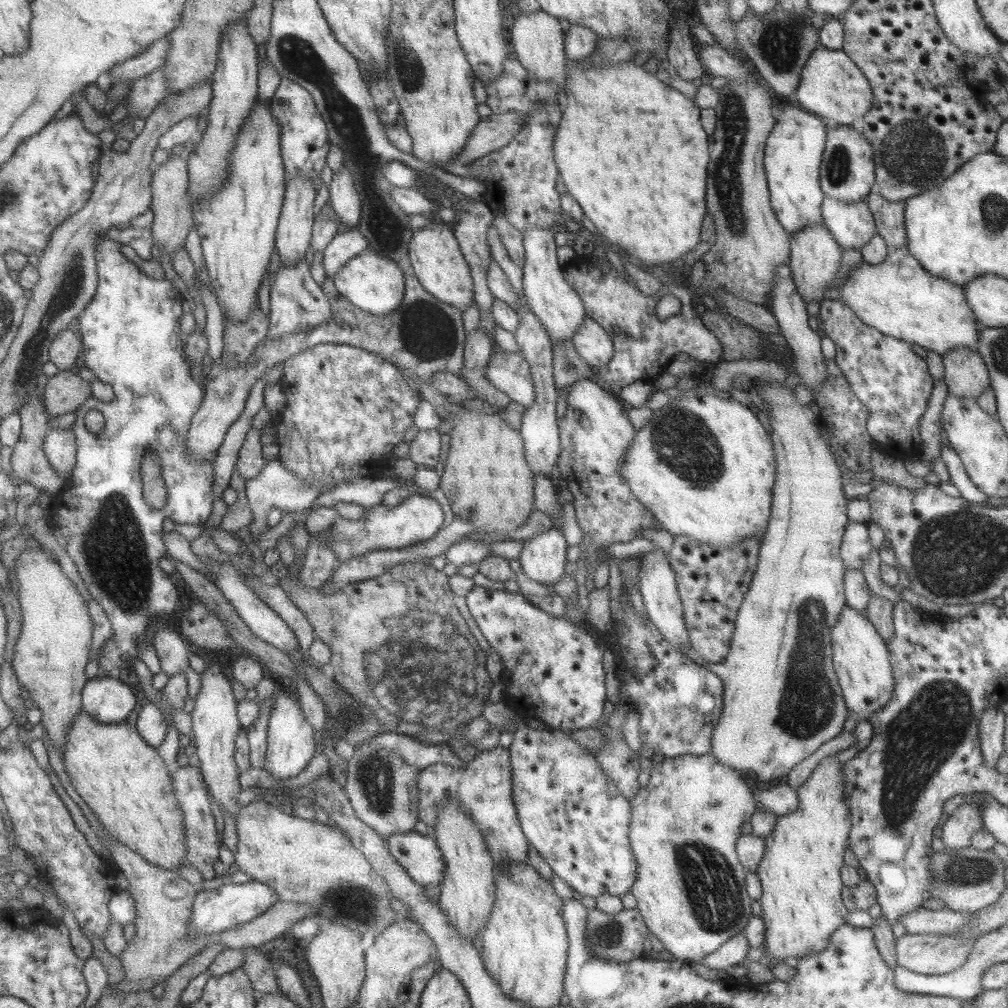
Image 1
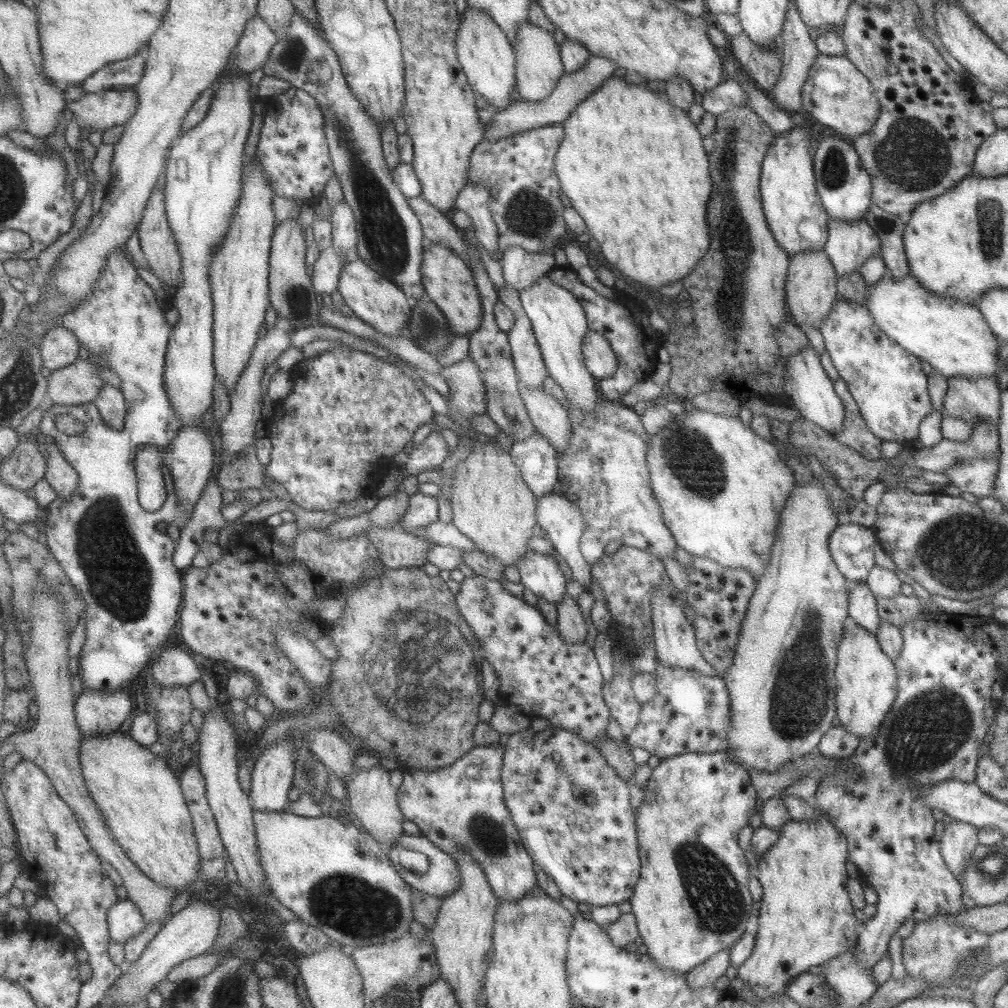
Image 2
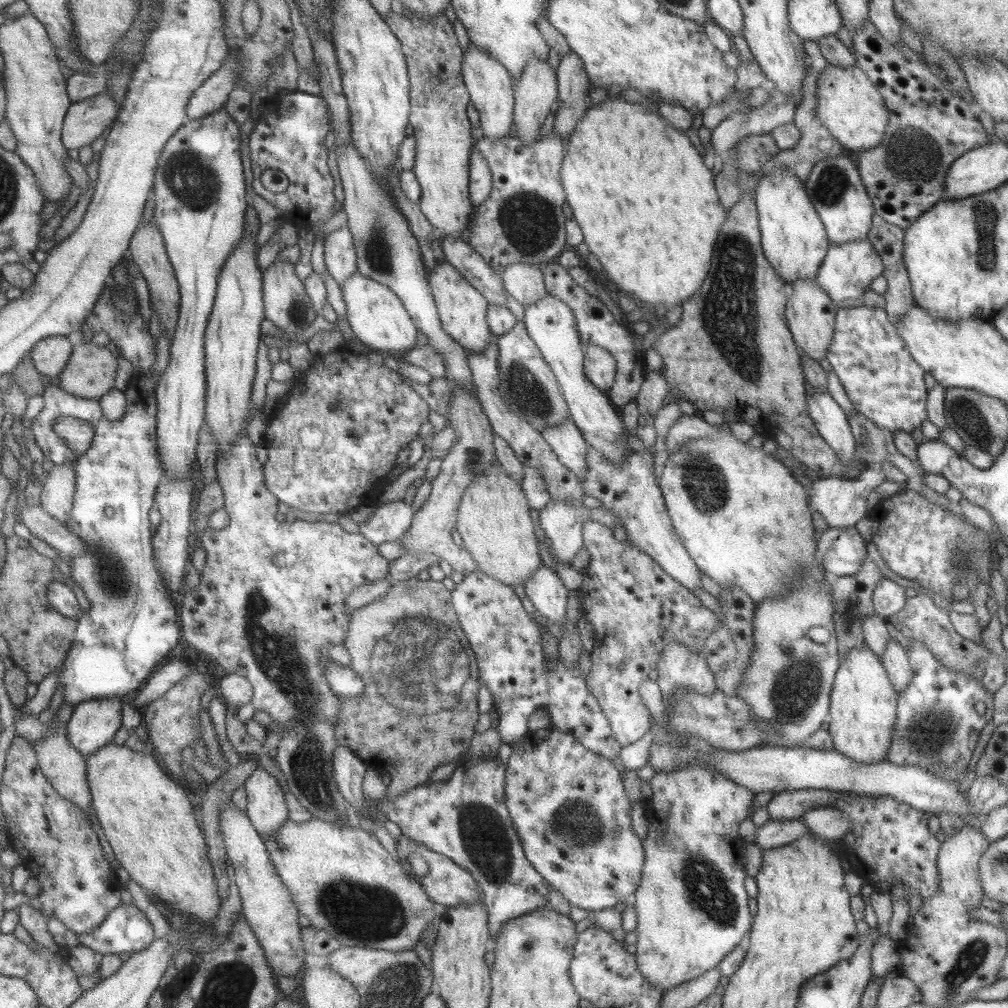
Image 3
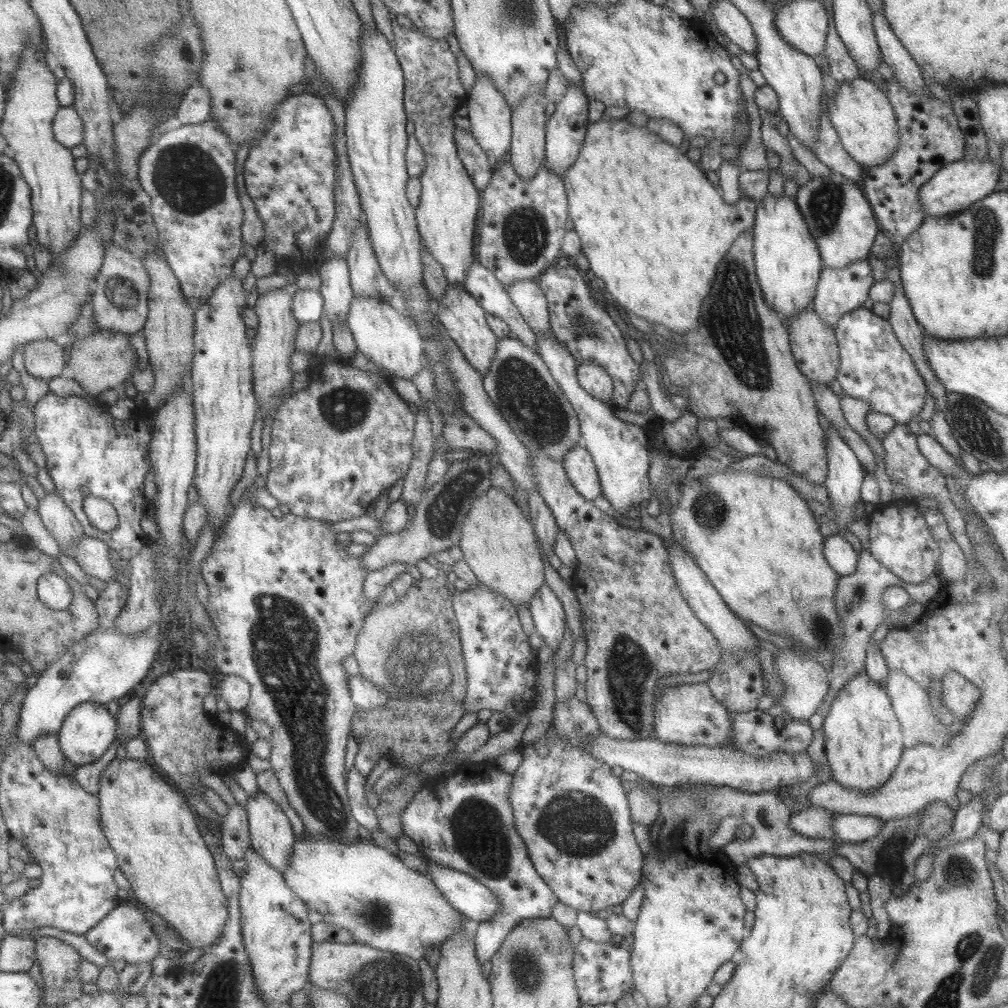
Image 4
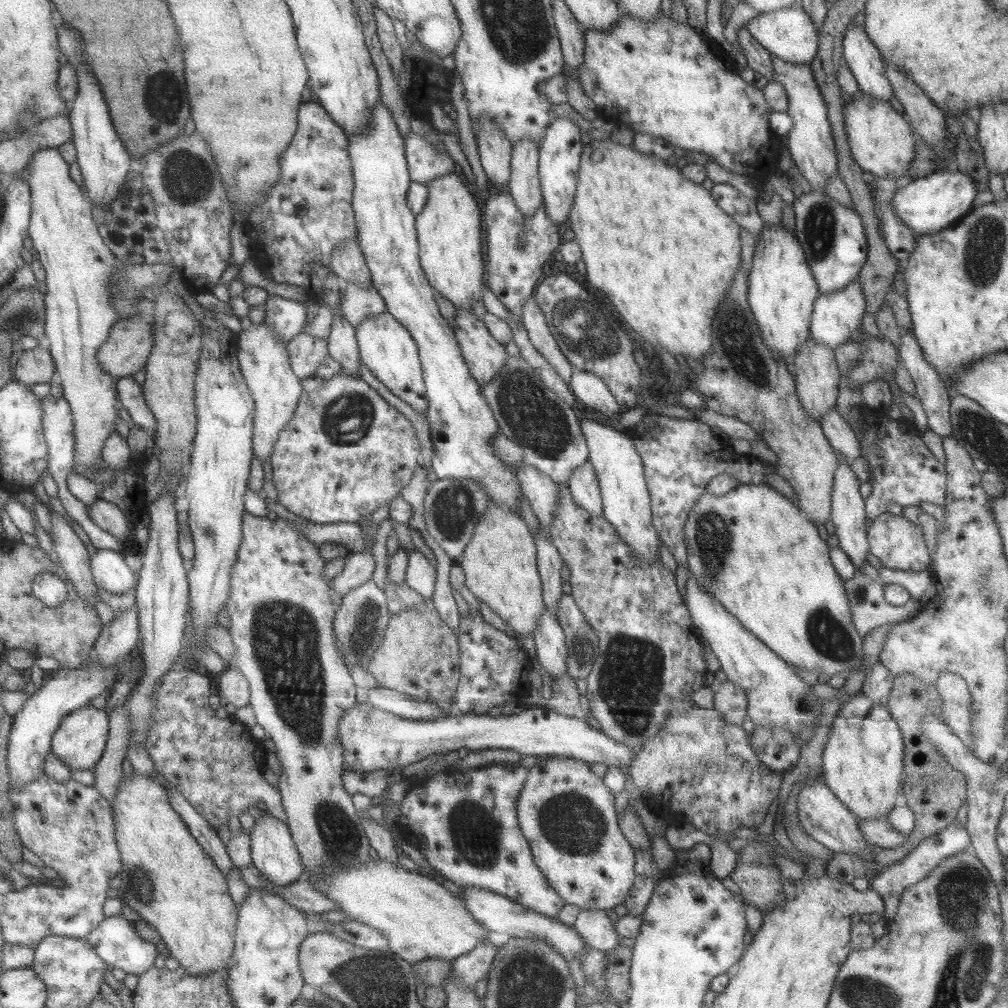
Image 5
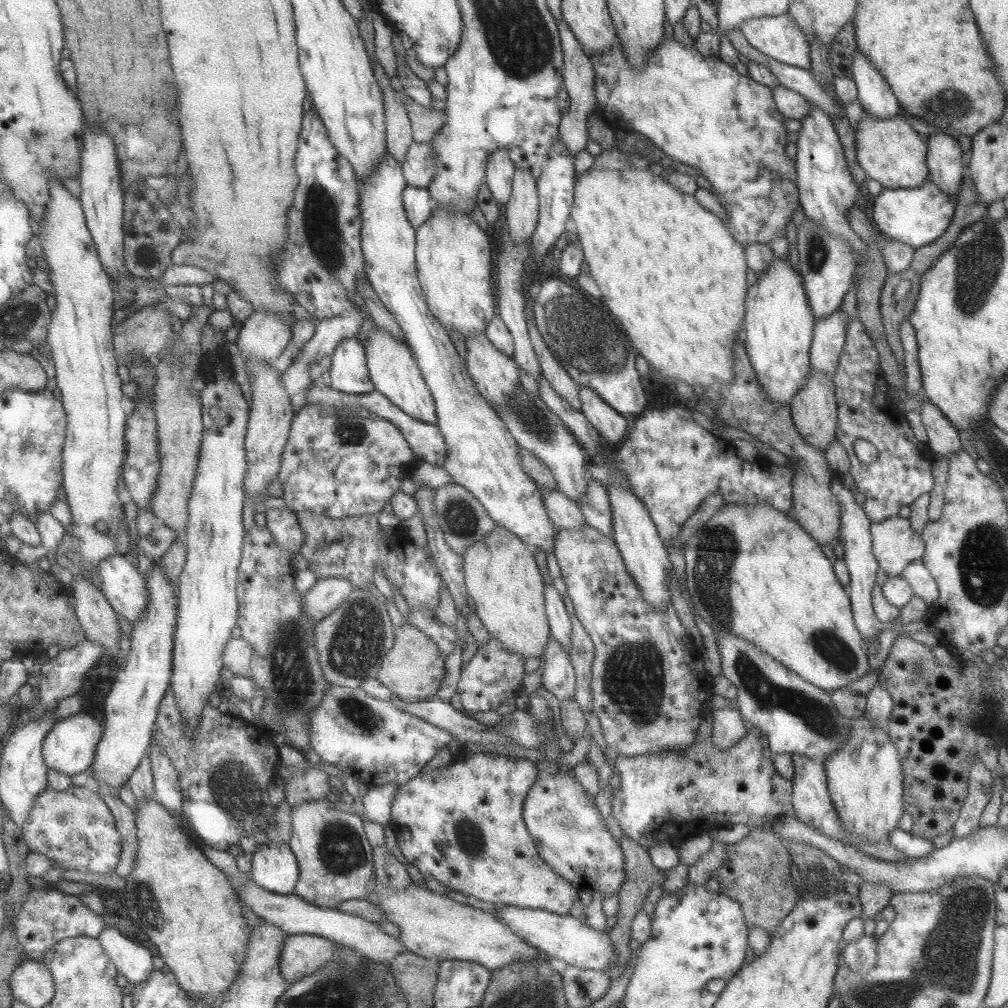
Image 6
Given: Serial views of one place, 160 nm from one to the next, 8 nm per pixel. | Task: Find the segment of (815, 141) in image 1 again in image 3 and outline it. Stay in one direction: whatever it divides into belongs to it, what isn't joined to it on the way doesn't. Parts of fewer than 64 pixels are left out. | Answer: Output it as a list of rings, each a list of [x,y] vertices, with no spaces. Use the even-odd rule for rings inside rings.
[[[784,167],[774,168],[758,180],[754,203],[761,250],[775,274],[790,286],[796,278],[815,278],[829,244],[803,182]]]

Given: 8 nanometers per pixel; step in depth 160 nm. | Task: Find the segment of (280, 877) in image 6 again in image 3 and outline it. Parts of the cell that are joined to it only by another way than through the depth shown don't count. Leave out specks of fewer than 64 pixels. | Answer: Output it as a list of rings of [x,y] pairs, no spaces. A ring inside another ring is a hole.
[[[257,767],[245,785],[248,794],[246,813],[250,815],[255,830],[265,842],[289,817],[283,789],[277,784],[275,777],[262,767]]]

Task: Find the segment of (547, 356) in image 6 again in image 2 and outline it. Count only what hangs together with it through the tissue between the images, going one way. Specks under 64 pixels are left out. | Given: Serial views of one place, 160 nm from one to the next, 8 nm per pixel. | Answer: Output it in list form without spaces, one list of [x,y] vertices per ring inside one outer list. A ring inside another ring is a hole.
[[[519,246],[504,250],[499,262],[505,283],[518,293],[531,288],[540,276],[556,268],[552,251],[529,252]]]

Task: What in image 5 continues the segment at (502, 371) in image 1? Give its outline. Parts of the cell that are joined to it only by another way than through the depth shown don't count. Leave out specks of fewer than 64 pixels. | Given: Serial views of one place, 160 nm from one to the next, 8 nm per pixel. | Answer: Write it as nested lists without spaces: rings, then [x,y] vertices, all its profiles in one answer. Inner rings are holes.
[[[587,461],[572,470],[566,484],[573,499],[573,503],[591,515],[592,518],[601,518],[602,501],[600,488],[593,465]]]

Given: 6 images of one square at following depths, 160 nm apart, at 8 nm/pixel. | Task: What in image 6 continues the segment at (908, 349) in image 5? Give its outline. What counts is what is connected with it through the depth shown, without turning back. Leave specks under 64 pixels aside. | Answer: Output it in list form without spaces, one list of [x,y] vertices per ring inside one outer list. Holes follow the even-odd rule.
[[[922,396],[919,407],[920,421],[927,433],[927,446],[931,456],[943,456],[947,460],[962,449],[959,433],[953,424],[939,412],[935,405]]]

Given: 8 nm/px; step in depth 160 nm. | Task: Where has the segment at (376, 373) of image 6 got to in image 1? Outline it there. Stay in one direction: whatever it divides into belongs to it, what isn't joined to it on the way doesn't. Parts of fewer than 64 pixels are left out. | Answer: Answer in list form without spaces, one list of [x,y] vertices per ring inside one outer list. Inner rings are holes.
[[[363,250],[350,258],[332,278],[338,294],[346,298],[359,310],[375,316],[385,316],[395,310],[404,295],[404,278],[397,265],[377,254],[374,250]]]

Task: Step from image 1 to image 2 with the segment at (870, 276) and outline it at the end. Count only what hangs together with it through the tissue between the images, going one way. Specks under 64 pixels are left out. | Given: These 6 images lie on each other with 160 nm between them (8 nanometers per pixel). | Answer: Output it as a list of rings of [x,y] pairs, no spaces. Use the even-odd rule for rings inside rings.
[[[908,272],[904,278],[867,284],[867,307],[875,324],[903,350],[929,364],[945,379],[991,377],[997,373],[998,340],[976,304],[963,304],[954,297],[927,292]]]

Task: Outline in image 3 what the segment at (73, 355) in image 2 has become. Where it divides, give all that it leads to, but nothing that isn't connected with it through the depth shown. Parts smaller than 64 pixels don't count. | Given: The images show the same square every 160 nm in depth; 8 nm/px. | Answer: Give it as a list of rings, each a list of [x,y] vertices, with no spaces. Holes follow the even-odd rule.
[[[55,336],[39,341],[30,356],[41,376],[59,378],[71,361],[73,352],[74,345],[67,336]]]

